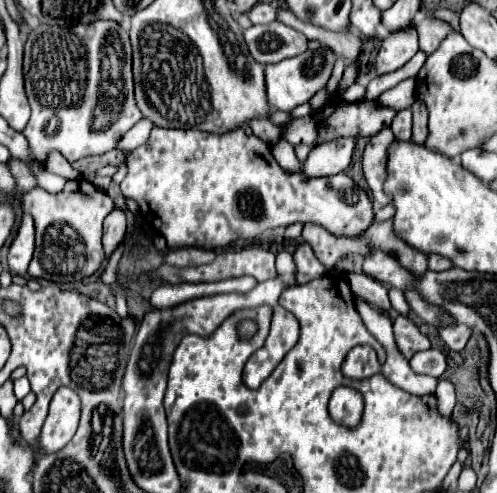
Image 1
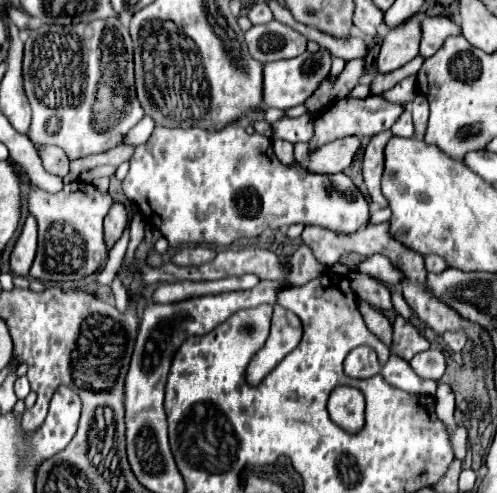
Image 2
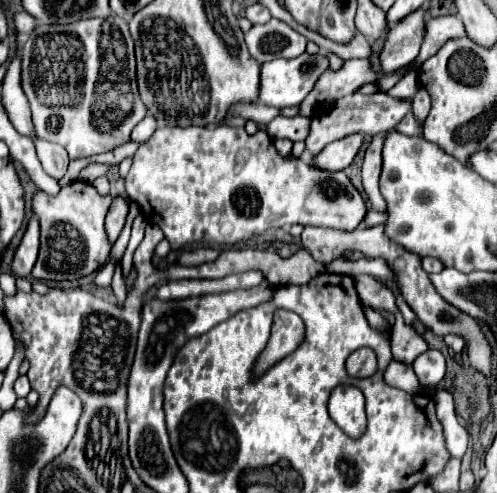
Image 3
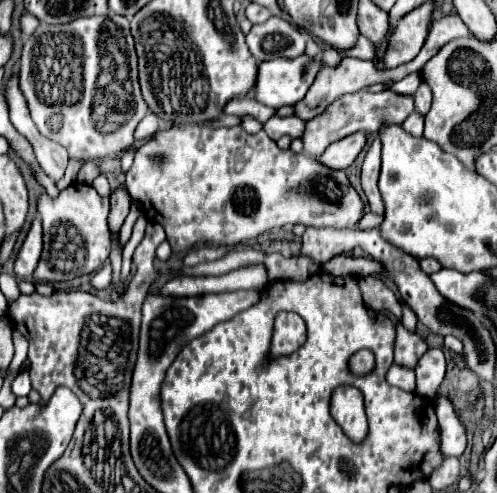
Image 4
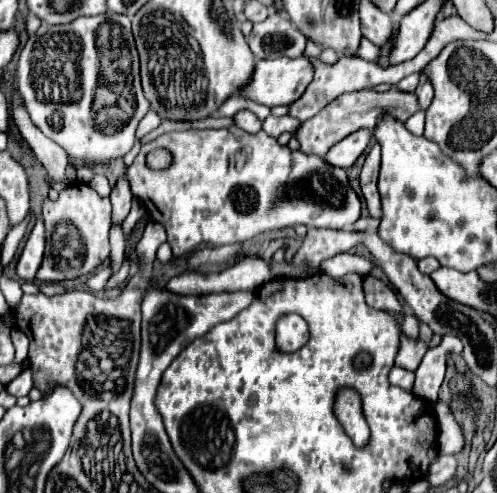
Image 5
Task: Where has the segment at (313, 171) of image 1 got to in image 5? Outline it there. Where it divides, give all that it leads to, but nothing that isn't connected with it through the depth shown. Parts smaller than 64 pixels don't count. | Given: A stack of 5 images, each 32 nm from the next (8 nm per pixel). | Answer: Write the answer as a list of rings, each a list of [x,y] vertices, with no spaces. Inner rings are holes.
[[[358,130],[352,136],[346,136],[344,140],[340,140],[340,144],[334,144],[326,156],[324,162],[338,166],[338,168],[350,168],[356,158],[366,150],[370,140],[370,132],[368,130]]]

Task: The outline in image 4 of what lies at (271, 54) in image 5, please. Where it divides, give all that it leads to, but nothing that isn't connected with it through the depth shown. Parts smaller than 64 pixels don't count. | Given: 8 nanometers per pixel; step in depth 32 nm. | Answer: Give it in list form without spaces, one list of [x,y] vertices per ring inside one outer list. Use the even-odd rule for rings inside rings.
[[[272,16],[264,24],[254,24],[246,34],[246,44],[258,62],[274,58],[296,58],[304,54],[306,36],[286,20]]]

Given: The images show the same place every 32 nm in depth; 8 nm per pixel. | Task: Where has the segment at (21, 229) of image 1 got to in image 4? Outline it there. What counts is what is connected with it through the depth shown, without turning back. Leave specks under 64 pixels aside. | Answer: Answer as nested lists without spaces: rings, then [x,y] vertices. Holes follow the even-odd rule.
[[[36,216],[32,220],[32,226],[24,238],[20,252],[16,254],[16,262],[14,262],[16,278],[32,280],[32,272],[40,260],[40,252],[42,252],[42,224],[40,218]]]

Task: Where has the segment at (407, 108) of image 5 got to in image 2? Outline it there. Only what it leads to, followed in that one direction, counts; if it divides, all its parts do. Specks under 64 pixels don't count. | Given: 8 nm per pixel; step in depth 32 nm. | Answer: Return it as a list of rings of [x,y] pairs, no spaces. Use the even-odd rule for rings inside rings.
[[[366,96],[366,98],[340,98],[336,100],[330,110],[314,122],[314,138],[310,142],[310,150],[316,150],[332,140],[346,138],[346,136],[376,136],[382,130],[392,128],[396,118],[404,112],[402,106],[386,102],[382,96]]]

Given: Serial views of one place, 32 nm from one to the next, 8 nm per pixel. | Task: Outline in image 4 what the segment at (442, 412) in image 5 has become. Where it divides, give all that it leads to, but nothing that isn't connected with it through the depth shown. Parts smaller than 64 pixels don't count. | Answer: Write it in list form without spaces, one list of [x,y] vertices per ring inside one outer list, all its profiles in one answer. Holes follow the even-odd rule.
[[[436,396],[436,414],[442,428],[442,450],[448,456],[460,458],[466,450],[466,428],[454,414],[454,406],[448,396]]]

